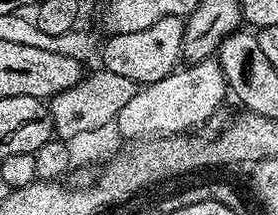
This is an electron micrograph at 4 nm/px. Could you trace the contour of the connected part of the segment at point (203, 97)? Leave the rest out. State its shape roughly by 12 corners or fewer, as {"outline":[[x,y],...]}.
{"outline":[[217,60],[143,85],[117,115],[126,139],[186,135],[228,97]]}

